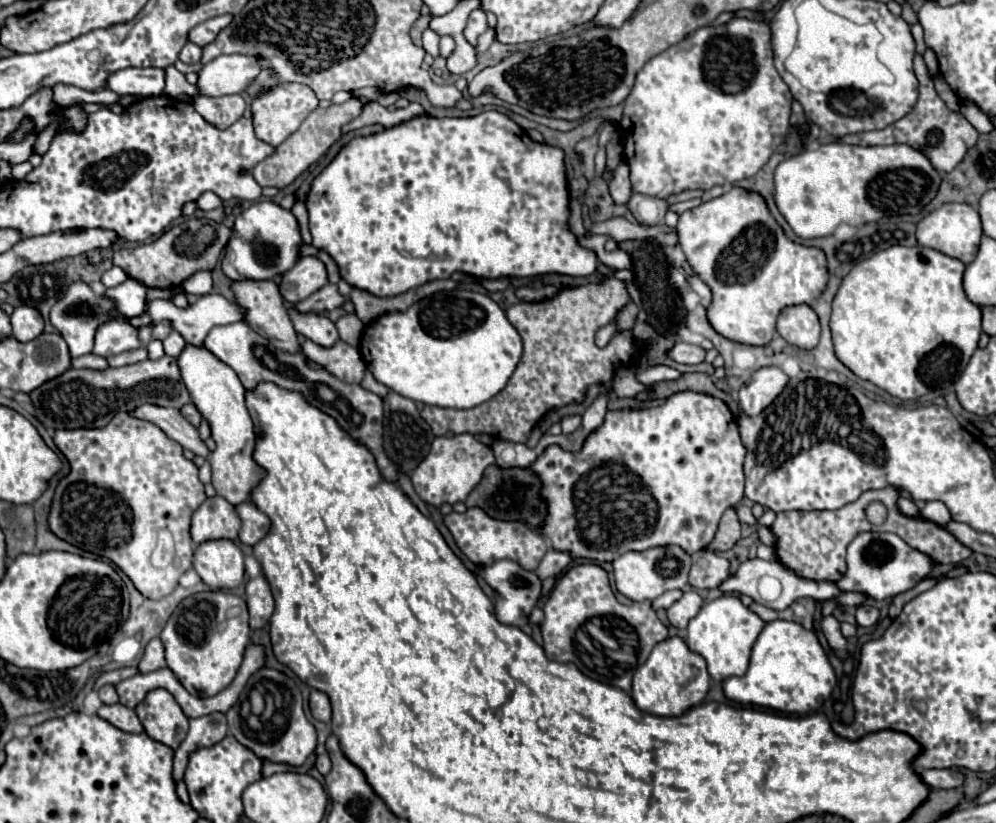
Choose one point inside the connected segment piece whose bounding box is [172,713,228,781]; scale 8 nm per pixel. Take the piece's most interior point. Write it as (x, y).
(206, 731)

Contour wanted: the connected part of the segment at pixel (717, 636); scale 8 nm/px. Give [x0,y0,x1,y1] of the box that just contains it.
[686,593,764,681]

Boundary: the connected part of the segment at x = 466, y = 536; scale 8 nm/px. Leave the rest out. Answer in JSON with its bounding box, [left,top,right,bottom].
[444,509,548,569]

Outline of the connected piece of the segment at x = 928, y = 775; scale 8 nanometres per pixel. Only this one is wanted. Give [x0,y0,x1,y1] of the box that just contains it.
[920,769,964,789]

